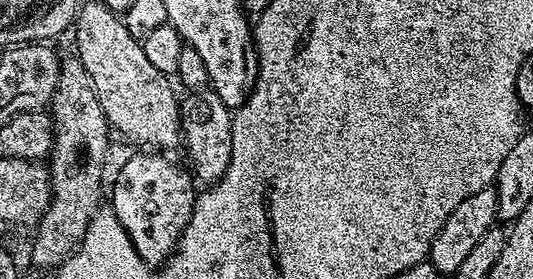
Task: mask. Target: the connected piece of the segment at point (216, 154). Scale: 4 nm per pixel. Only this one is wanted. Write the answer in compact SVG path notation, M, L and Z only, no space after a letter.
M210 87L203 88L196 89L185 97L183 94L179 98L180 132L182 150L188 156L187 164L194 170L195 180L209 185L219 181L224 176L226 167L230 165L233 110L222 103L222 99L218 99L218 95Z

